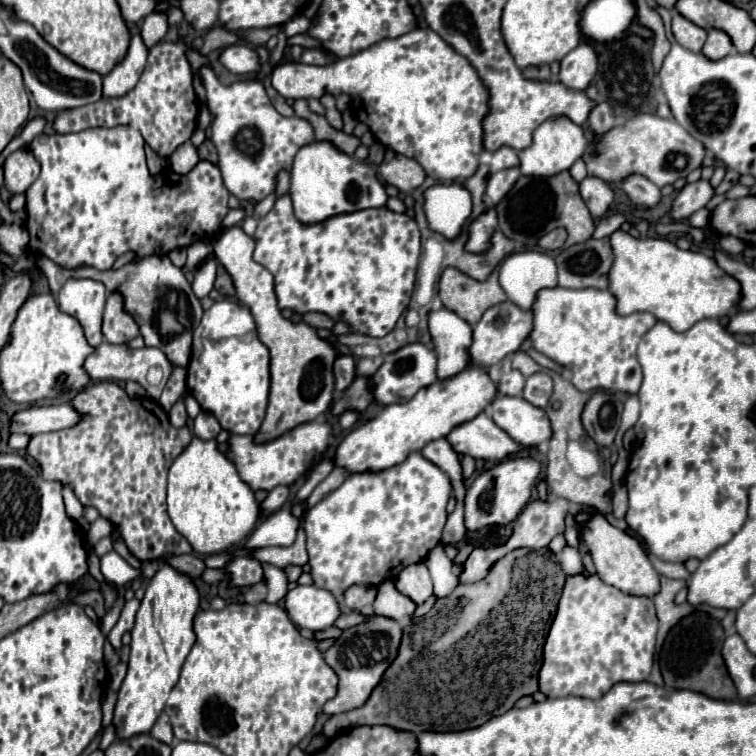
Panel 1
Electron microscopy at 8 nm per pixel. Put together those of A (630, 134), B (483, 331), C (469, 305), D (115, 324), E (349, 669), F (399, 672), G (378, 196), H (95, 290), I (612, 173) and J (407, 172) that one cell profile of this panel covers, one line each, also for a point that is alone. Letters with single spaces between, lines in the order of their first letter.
A I
B
C
D
E
F
G
H
J

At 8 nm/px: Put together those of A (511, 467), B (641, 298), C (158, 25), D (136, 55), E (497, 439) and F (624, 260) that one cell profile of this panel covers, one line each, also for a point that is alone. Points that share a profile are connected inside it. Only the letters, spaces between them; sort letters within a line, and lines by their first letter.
A
B F
C
D
E

